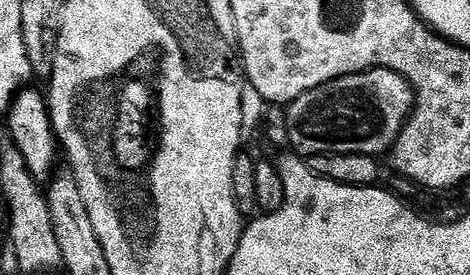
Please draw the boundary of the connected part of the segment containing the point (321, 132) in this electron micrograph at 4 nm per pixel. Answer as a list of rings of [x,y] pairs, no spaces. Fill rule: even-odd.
[[[386,67],[362,69],[353,75],[342,75],[327,83],[303,90],[296,102],[286,107],[288,141],[299,156],[312,155],[373,155],[382,157],[389,152],[400,137],[410,114],[414,111],[414,91],[400,73]]]

